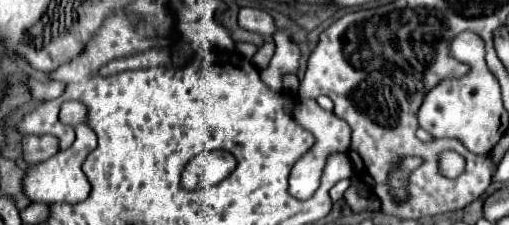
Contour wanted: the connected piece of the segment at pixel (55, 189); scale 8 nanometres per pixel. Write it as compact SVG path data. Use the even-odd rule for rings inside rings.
M67 101L63 103L63 107L60 109L59 119L63 124L70 125L75 129L76 138L69 149L57 153L49 161L39 163L37 167L33 165L27 171L25 193L27 193L27 197L31 201L37 201L37 203L81 203L81 201L85 201L89 197L91 185L89 185L87 177L81 171L81 163L97 147L97 135L89 129L86 114L86 107L78 101Z

